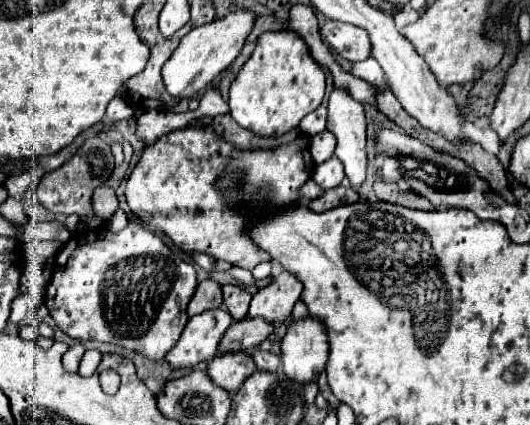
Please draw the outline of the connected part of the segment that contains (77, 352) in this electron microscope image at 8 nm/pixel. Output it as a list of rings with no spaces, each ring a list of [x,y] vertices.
[[[75,344],[75,346],[71,346],[71,348],[65,352],[65,356],[63,356],[63,366],[65,366],[65,370],[69,370],[69,372],[77,372],[83,352],[85,352],[83,344]]]

